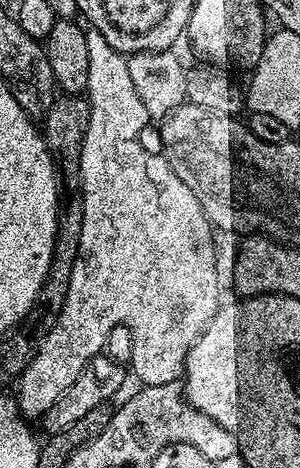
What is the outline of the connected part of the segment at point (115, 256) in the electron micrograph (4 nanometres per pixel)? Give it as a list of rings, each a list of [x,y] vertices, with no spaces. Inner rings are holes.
[[[93,28],[86,32],[86,51],[88,118],[78,150],[80,225],[76,253],[58,315],[42,339],[37,340],[26,365],[28,377],[24,377],[24,389],[18,392],[24,397],[24,407],[32,419],[51,412],[60,398],[79,382],[86,366],[105,348],[109,330],[118,325],[131,331],[128,365],[139,384],[160,386],[179,382],[190,347],[218,308],[218,300],[212,294],[212,284],[216,281],[213,226],[208,224],[190,187],[168,166],[168,160],[159,152],[151,153],[140,142],[140,132],[150,124],[150,118],[146,107],[142,107],[142,99],[138,99],[138,91],[134,91],[128,57],[110,47]]]

